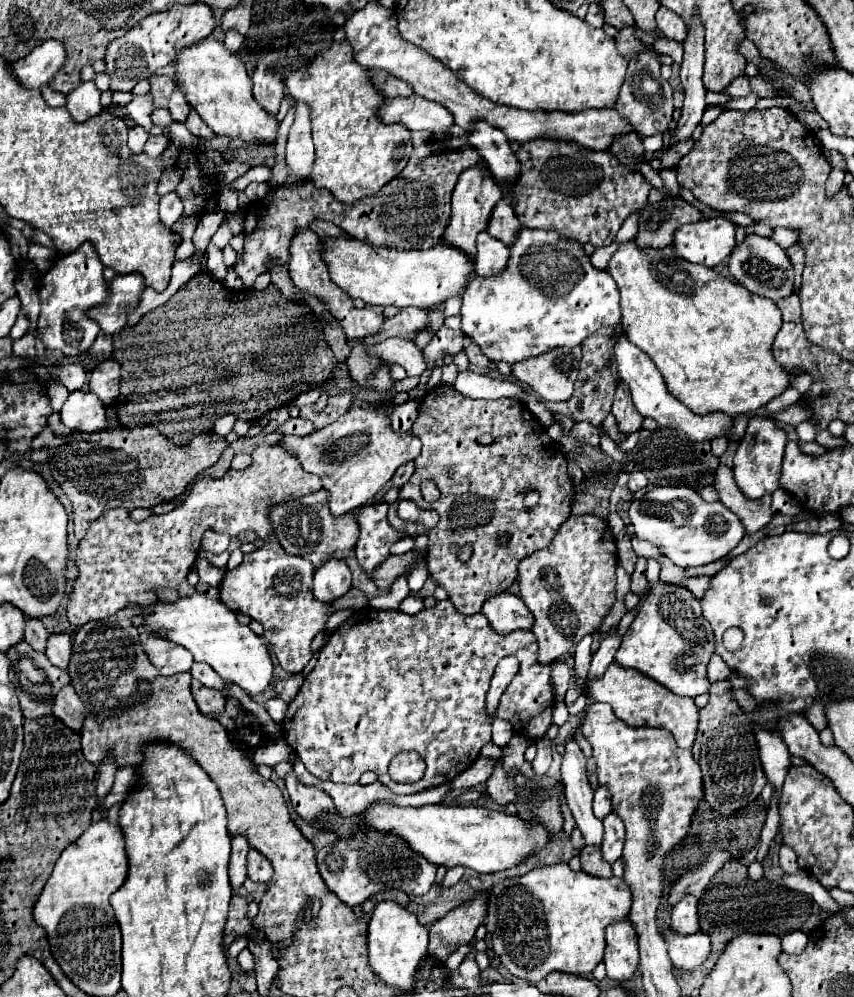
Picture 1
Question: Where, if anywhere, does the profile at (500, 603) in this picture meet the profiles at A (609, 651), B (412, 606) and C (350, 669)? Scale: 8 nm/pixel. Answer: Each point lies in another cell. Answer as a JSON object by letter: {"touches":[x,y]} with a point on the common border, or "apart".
{"A":"apart","B":"apart","C":{"touches":[498,631]}}

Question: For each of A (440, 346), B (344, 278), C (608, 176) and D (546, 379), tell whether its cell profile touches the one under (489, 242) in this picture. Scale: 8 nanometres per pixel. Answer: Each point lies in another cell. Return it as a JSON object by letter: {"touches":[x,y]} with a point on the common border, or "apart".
{"A":"apart","B":{"touches":[474,266]},"C":"apart","D":"apart"}

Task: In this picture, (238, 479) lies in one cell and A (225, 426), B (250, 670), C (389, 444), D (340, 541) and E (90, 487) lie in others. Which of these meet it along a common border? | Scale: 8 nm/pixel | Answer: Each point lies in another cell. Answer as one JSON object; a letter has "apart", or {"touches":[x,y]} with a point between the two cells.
{"A":"apart","B":{"touches":[150,612]},"C":{"touches":[300,464]},"D":{"touches":[285,503]},"E":{"touches":[101,515]}}

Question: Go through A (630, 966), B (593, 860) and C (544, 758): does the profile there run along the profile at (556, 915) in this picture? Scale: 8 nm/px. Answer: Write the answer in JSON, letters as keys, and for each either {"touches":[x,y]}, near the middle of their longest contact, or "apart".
{"A":{"touches":[604,934]},"B":{"touches":[595,875]},"C":"apart"}

